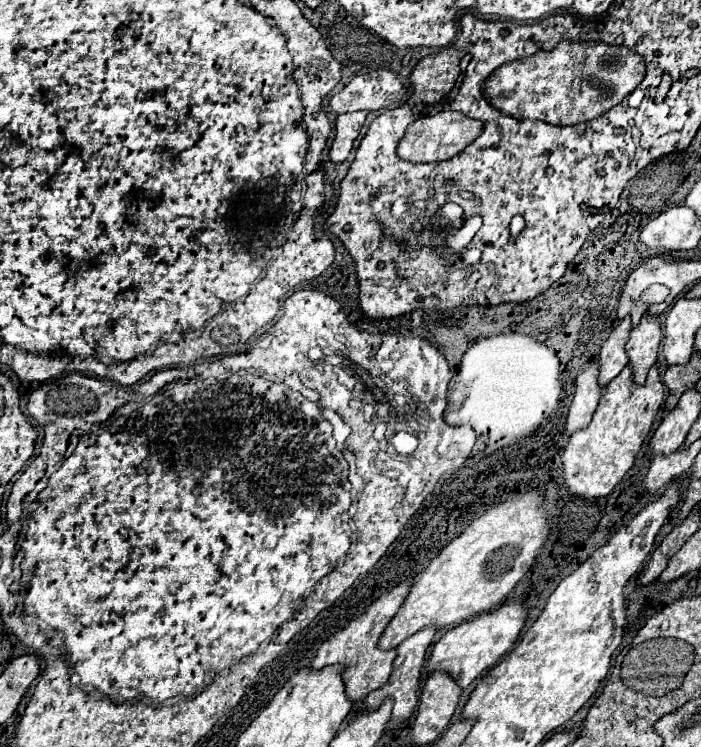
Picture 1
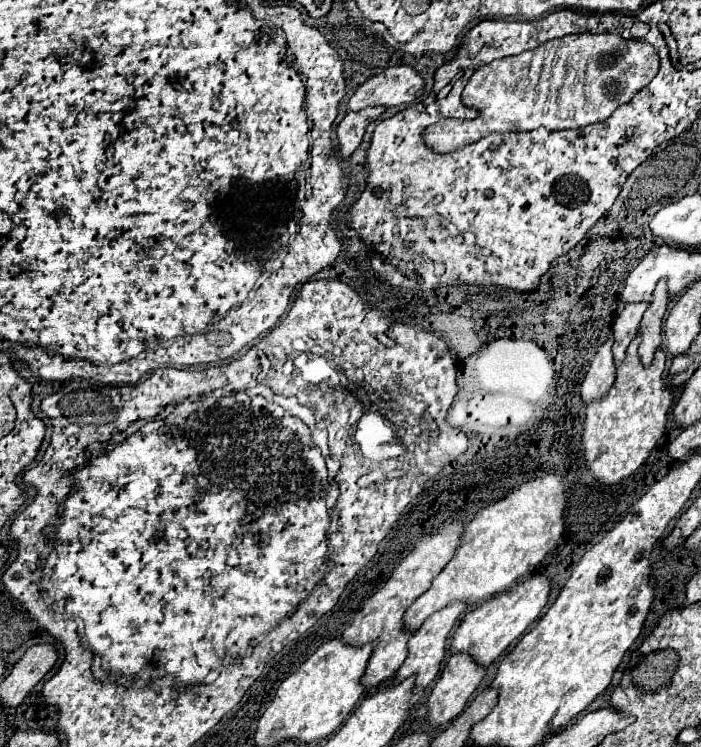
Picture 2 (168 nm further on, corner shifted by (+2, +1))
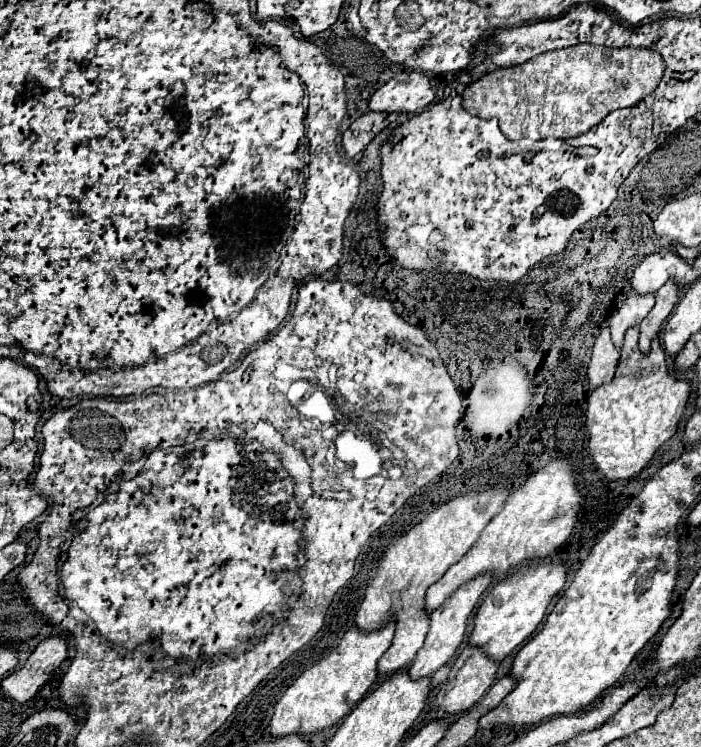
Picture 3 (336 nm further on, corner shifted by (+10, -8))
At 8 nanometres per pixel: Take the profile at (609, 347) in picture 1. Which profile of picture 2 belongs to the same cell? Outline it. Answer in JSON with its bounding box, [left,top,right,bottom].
[612,303,648,365]

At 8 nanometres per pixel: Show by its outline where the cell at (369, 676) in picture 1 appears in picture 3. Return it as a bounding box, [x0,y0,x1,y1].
[354,486,508,676]

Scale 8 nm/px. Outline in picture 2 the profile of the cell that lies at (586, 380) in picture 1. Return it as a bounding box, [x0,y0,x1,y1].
[580,339,616,403]

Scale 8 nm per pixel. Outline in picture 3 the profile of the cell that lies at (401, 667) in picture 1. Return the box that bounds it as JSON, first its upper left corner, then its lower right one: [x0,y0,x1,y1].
[408,574,492,678]

